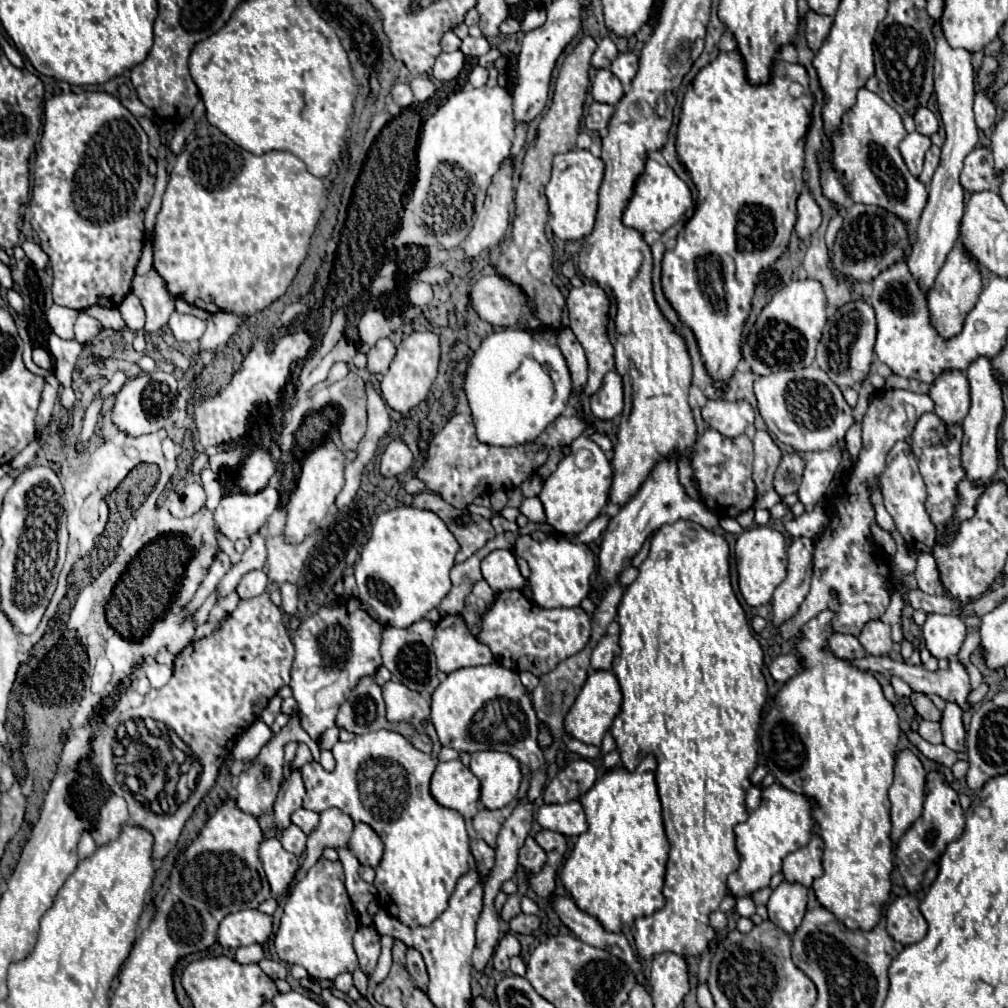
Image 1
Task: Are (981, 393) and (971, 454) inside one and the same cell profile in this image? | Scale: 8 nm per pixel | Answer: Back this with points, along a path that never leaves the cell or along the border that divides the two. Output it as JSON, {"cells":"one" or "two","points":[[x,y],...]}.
{"cells":"one","points":[[983,412]]}

